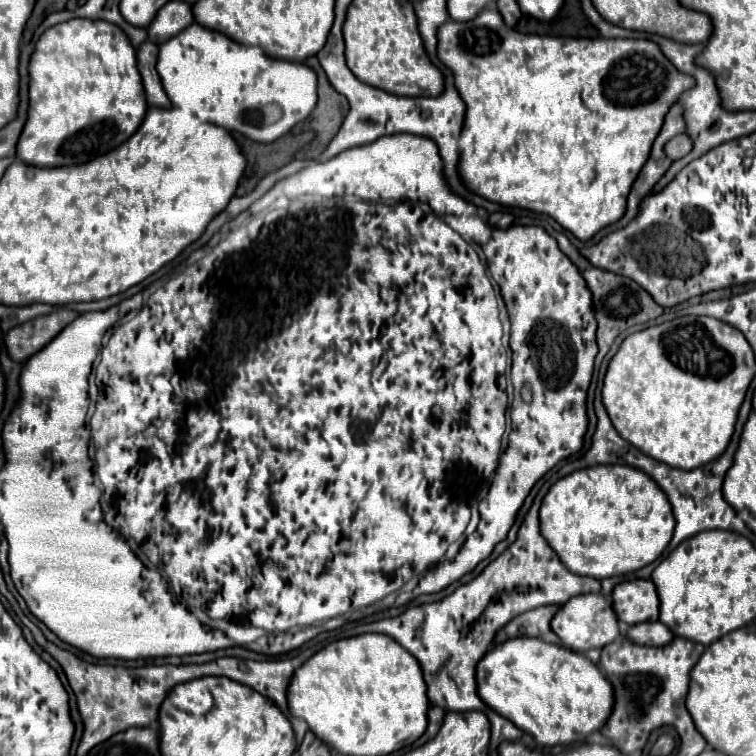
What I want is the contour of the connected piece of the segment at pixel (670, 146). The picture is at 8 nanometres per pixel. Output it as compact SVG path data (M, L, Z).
M679 134L679 136L671 138L671 140L665 144L665 154L667 154L667 158L671 158L671 160L683 158L685 154L689 154L689 150L691 150L691 140L689 140L687 134Z

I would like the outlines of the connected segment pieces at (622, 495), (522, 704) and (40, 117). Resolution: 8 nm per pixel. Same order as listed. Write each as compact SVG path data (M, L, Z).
M593 466L577 470L559 482L555 482L545 494L539 508L541 534L549 546L557 552L561 562L579 576L591 576L597 580L623 576L635 572L659 558L673 538L675 518L665 492L643 470L631 466Z
M511 638L489 650L477 664L477 694L503 718L509 718L517 728L531 734L541 746L567 742L583 742L591 732L599 730L613 708L613 688L603 678L601 670L583 654L563 646L543 642L539 638Z
M85 18L55 24L41 34L29 60L29 110L17 142L17 160L37 168L85 164L115 150L135 134L145 112L147 104L135 62L135 50L119 26Z

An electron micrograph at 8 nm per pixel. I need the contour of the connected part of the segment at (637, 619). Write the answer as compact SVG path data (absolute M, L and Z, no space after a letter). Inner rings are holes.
M629 580L613 588L613 610L629 626L657 620L659 598L651 580Z

